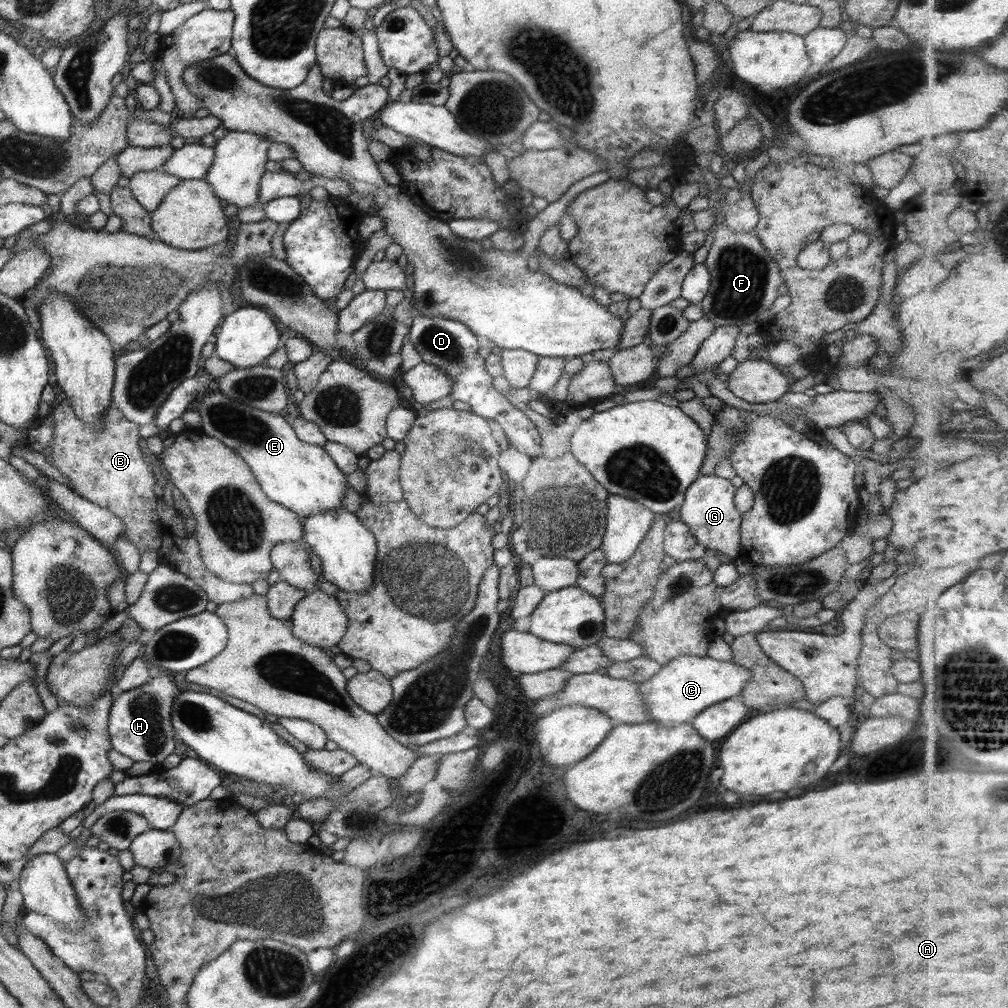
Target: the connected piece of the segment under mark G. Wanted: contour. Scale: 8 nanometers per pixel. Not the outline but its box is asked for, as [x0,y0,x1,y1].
[679,475,742,558]

